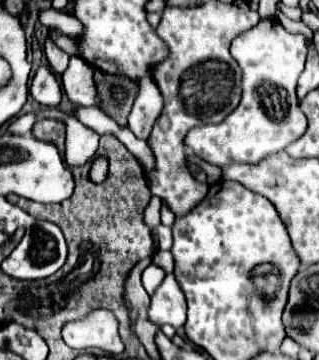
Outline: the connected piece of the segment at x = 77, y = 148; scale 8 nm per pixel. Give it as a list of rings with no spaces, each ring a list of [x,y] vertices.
[[[42,108],[34,112],[38,118],[54,118],[66,126],[66,162],[68,166],[82,166],[91,161],[99,145],[99,134],[86,128],[72,114],[66,114],[58,108]]]

